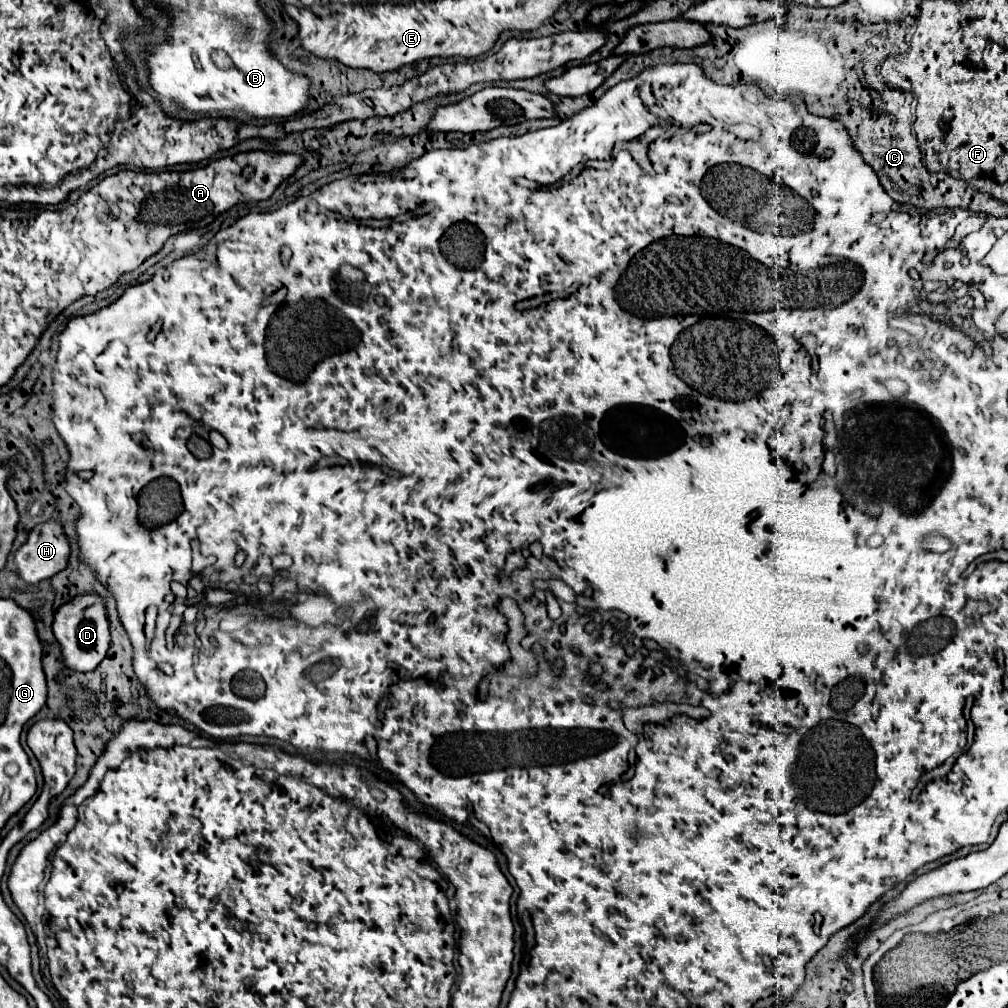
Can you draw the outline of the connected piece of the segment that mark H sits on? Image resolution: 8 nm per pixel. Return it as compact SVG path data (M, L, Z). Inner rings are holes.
M56 520L36 524L20 550L14 554L18 574L28 584L52 578L68 566L70 542Z

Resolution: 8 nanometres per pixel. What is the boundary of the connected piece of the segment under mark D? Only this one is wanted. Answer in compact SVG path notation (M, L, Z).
M82 594L62 604L54 616L54 636L62 646L64 664L78 672L94 670L110 648L110 620L106 602L98 594Z

